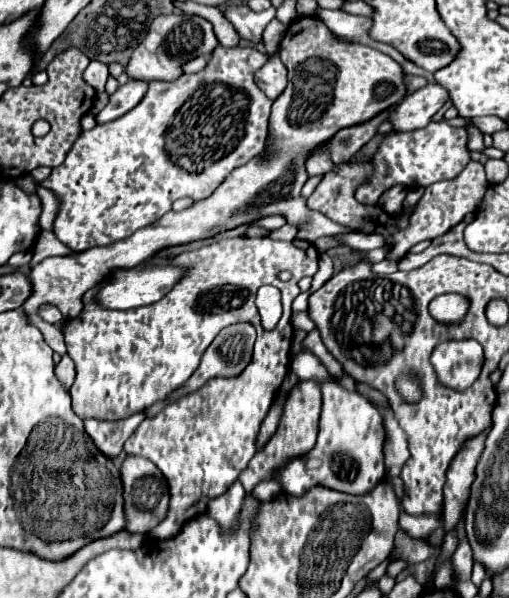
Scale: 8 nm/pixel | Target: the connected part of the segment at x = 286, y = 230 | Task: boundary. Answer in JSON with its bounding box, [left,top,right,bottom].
[271,224,298,241]

